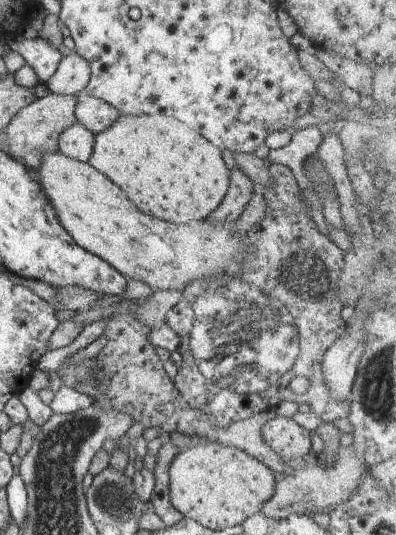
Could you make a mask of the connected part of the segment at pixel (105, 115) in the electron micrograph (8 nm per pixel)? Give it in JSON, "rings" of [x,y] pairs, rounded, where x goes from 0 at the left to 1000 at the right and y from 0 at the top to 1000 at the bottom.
{"rings":[[[212,172],[197,176],[189,219],[194,228],[210,232],[227,247],[247,250],[268,243],[301,217],[301,206],[265,187]]]}

